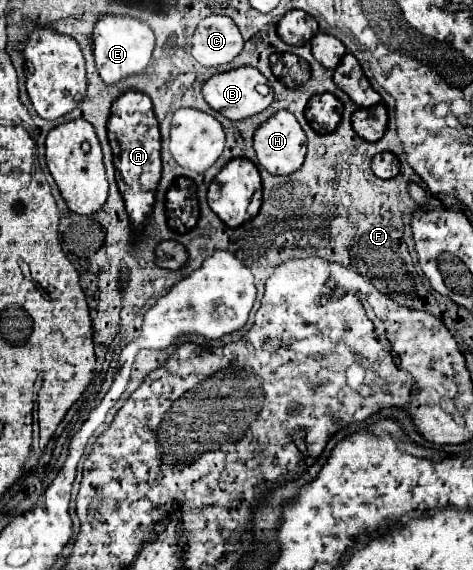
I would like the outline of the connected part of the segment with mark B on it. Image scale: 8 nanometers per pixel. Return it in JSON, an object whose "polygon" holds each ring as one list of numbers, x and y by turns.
{"polygon":[[242,66,230,72,222,72,212,76,210,80,206,80,202,92,204,92,204,100,222,116,230,118,230,120,242,120,242,118,250,118,256,112,264,112,272,102,274,102,274,92,270,90,268,96,262,96,256,86,258,84,268,84,268,80,260,74,260,70,250,68,250,66]]}

